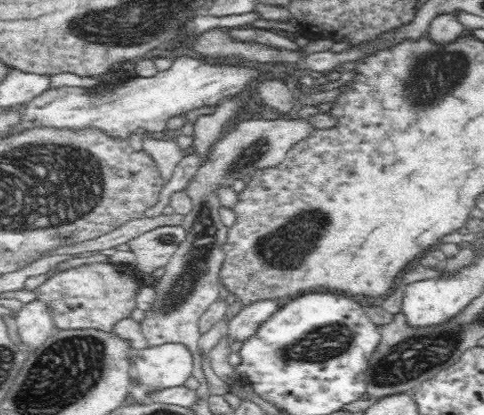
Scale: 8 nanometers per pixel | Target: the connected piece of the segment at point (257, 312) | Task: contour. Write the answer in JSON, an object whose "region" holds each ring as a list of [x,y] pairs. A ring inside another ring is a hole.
{"region":[[[263,299],[261,302],[249,303],[232,317],[229,322],[229,330],[226,333],[230,341],[245,341],[253,335],[257,325],[261,321],[267,321],[272,313],[279,309],[279,301]]]}

